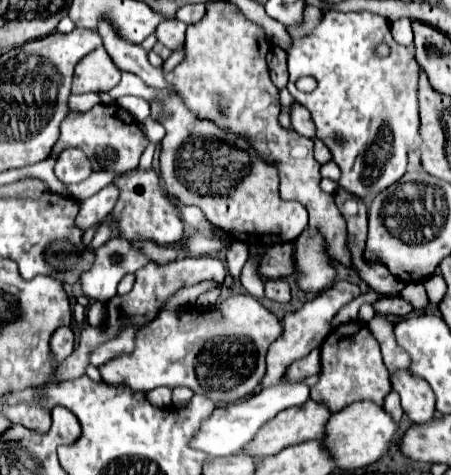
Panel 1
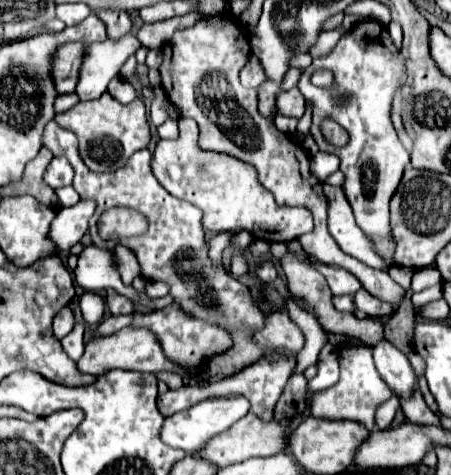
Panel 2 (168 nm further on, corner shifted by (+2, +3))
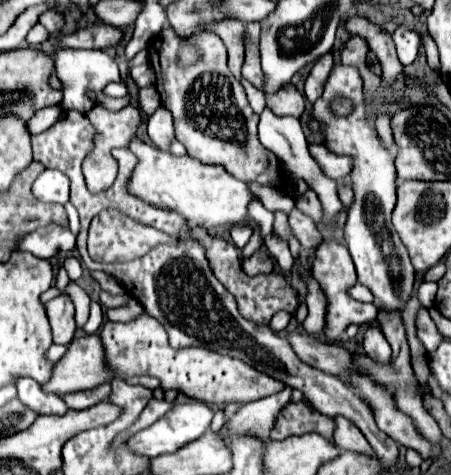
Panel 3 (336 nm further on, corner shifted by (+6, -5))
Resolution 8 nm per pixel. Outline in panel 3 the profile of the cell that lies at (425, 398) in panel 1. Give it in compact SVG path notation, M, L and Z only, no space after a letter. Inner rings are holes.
M372 326L372 328L366 330L364 350L366 350L366 354L368 354L374 362L380 362L380 364L388 364L388 360L392 358L390 344L386 342L382 330L376 328L376 326Z

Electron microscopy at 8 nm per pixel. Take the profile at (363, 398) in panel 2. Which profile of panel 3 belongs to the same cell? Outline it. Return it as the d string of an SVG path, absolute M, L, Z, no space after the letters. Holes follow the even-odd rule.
M336 416L334 418L336 428L334 428L334 442L338 444L340 450L354 450L360 454L374 454L368 440L364 438L364 434L344 416Z

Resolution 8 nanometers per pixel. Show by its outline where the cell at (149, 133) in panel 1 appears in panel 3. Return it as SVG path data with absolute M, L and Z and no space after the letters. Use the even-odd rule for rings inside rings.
M164 106L156 108L156 112L148 118L148 136L150 136L150 140L152 140L158 148L162 148L162 150L168 148L170 140L174 140L172 114L170 114Z

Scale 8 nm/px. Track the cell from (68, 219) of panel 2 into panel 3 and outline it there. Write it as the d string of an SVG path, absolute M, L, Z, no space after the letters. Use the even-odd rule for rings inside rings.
M48 224L44 228L38 228L36 232L26 234L20 240L18 250L32 252L38 258L52 258L56 254L66 254L74 250L74 246L76 246L76 236L68 226Z

